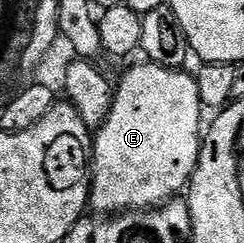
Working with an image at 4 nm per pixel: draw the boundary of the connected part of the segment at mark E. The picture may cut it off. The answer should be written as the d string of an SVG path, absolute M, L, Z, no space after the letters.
M145 63L138 65L135 69L130 69L122 77L122 82L117 82L114 91L114 103L108 119L92 137L92 176L90 178L90 200L88 202L91 210L95 209L98 215L117 215L135 209L148 209L166 204L167 201L177 198L178 193L187 188L190 184L190 178L194 176L194 169L198 165L198 152L202 149L204 140L204 125L201 125L204 106L200 99L198 82L193 76L190 77L182 69L165 69L163 65Z

